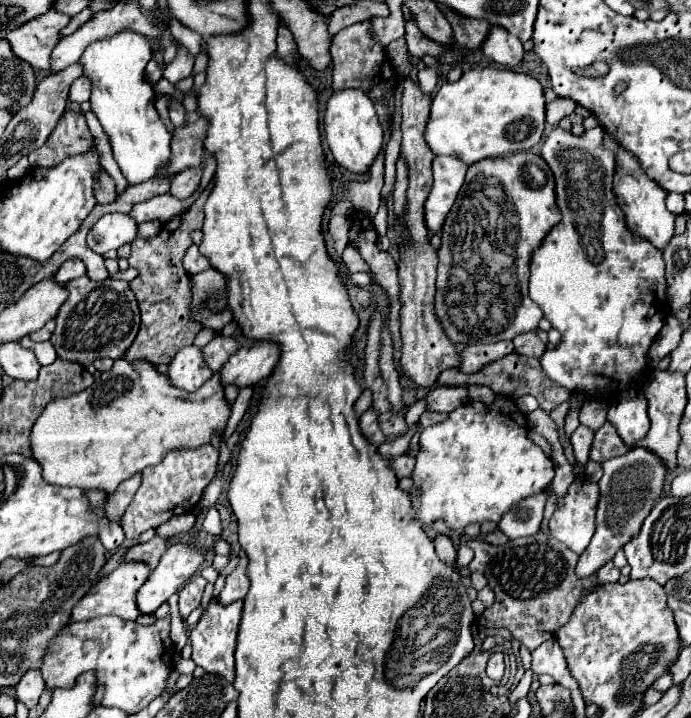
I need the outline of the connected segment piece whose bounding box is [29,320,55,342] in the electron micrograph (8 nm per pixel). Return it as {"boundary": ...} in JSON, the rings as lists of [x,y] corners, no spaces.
{"boundary":[[[49,320],[41,330],[31,332],[31,334],[29,334],[29,338],[31,338],[33,342],[47,342],[47,340],[51,338],[53,330],[55,330],[55,320]]]}

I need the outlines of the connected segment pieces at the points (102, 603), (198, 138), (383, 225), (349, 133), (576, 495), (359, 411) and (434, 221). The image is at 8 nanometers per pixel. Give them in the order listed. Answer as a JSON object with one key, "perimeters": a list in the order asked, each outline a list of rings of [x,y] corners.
{"perimeters":[[[[143,562],[121,564],[113,572],[105,574],[99,582],[95,582],[91,592],[87,592],[87,596],[83,596],[83,600],[79,600],[79,604],[75,604],[75,608],[71,612],[71,620],[91,620],[97,616],[107,616],[107,614],[119,616],[123,620],[137,620],[139,610],[135,604],[135,592],[143,586],[147,576],[149,576],[149,568]]],[[[199,118],[195,124],[173,130],[171,138],[171,160],[167,168],[159,168],[157,178],[169,178],[185,168],[201,166],[203,160],[203,136],[207,132],[207,120]]],[[[381,204],[381,208],[379,208],[373,224],[375,224],[377,234],[385,234],[387,232],[387,208],[385,208],[385,204]]],[[[343,90],[335,92],[325,110],[325,140],[331,148],[331,154],[339,166],[353,174],[367,174],[373,160],[383,148],[383,128],[377,118],[375,106],[363,90]]],[[[575,478],[549,520],[551,536],[575,554],[583,554],[595,532],[597,502],[599,486],[587,478]]],[[[364,389],[361,396],[357,399],[355,403],[354,410],[357,416],[361,416],[366,410],[371,407],[372,404],[372,393],[369,389]]],[[[435,156],[433,186],[425,200],[425,226],[429,234],[439,234],[467,174],[467,164],[455,156]]]]}

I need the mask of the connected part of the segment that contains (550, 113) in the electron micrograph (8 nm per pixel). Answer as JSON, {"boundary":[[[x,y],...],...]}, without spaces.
{"boundary":[[[559,98],[559,100],[551,102],[551,104],[547,104],[545,120],[547,120],[547,124],[553,124],[553,126],[555,126],[555,124],[559,124],[561,118],[573,114],[573,110],[575,110],[575,102],[573,102],[573,100]]]}

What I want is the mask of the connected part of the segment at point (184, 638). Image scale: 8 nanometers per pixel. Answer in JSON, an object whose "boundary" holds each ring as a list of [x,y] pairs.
{"boundary":[[[173,594],[167,601],[171,613],[170,638],[173,641],[174,648],[181,651],[188,642],[188,635],[183,620],[179,616],[178,594]]]}

